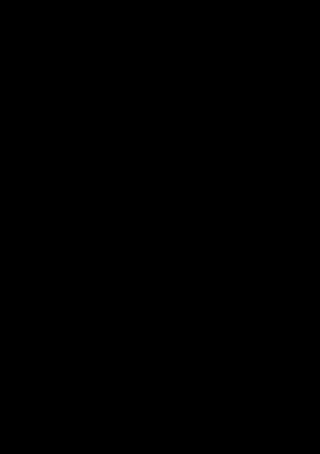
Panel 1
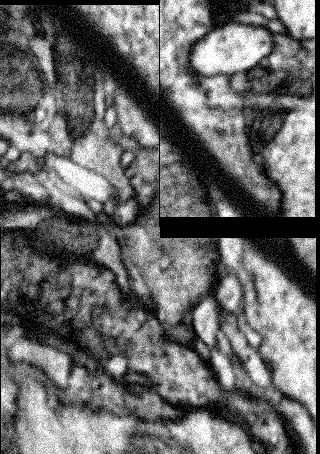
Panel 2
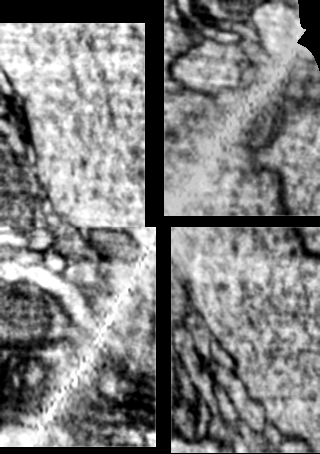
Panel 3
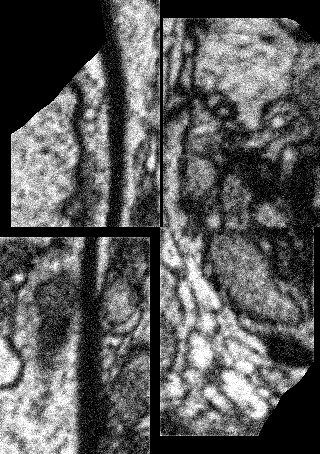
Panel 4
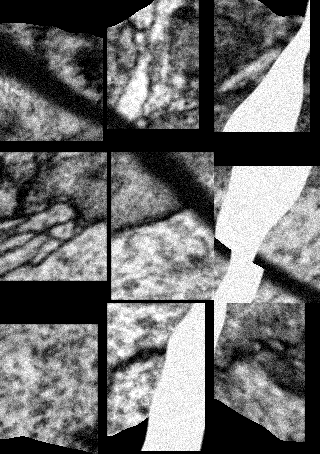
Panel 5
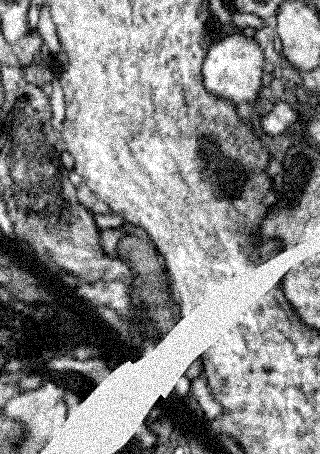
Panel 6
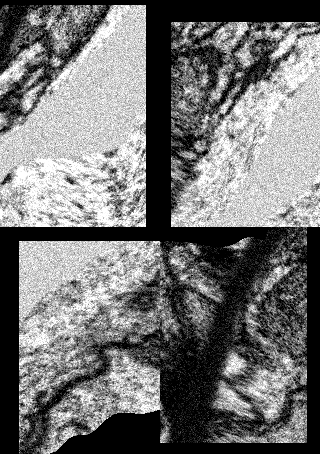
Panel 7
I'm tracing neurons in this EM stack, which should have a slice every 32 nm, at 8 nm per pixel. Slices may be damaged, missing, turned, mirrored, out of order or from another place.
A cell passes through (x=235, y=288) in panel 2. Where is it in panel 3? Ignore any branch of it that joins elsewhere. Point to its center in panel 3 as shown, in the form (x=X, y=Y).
(x=202, y=336)

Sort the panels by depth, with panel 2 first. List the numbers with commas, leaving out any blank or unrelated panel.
2, 5, 3, 7, 6, 4

